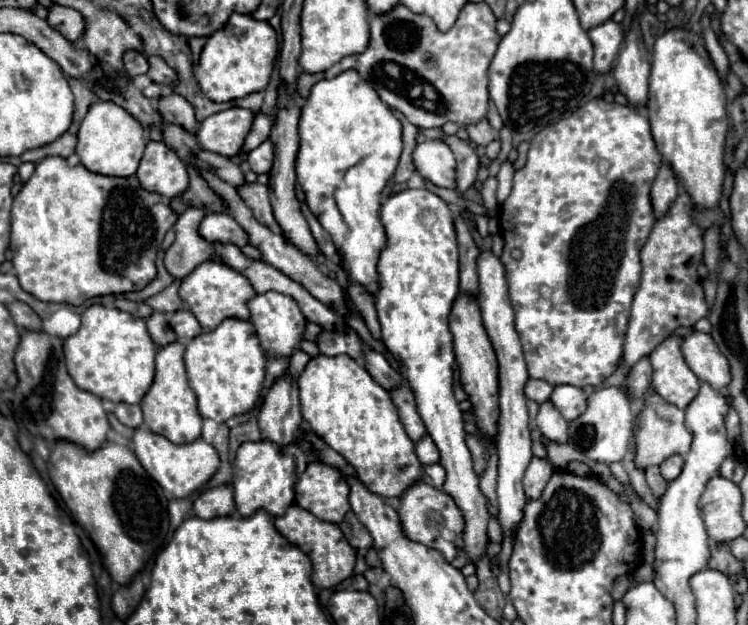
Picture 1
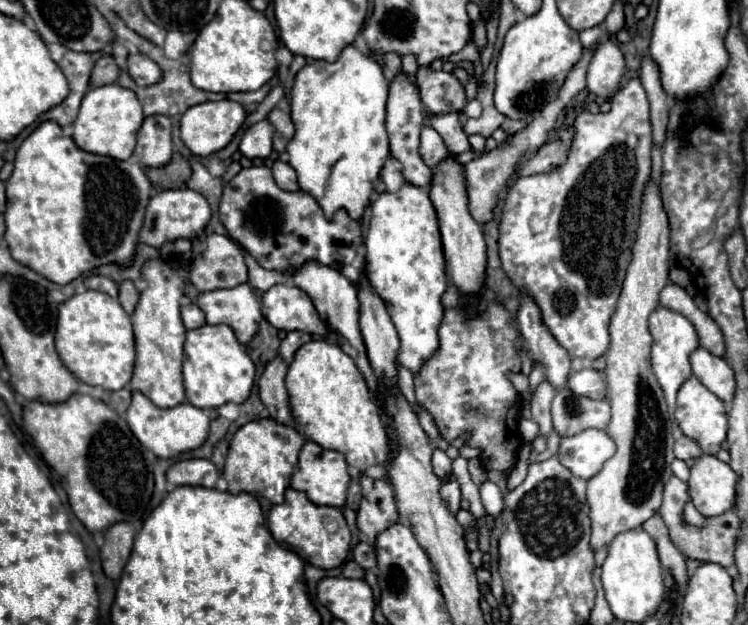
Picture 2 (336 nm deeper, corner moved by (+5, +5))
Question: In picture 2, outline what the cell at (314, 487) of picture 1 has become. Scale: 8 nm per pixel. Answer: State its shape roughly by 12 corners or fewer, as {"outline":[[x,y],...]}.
{"outline":[[307,442],[291,488],[317,506],[343,506],[343,454]]}

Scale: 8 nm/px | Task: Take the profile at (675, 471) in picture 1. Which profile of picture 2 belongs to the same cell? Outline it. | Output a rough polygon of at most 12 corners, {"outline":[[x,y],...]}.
{"outline":[[681,436],[675,442],[675,458],[689,460],[701,456],[691,438]]}

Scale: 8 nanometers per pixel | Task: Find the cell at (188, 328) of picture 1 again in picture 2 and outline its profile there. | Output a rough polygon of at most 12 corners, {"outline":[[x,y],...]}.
{"outline":[[197,304],[181,306],[181,318],[187,330],[205,324]]}

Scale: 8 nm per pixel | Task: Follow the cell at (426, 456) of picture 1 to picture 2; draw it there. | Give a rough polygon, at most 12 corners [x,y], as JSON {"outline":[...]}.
{"outline":[[453,474],[443,478],[441,494],[455,514],[461,488]]}

